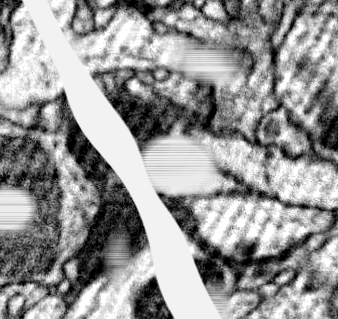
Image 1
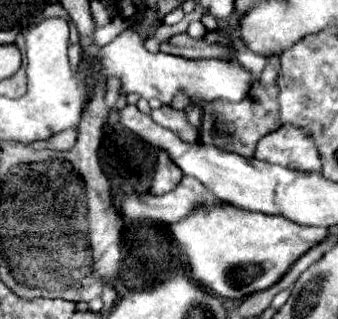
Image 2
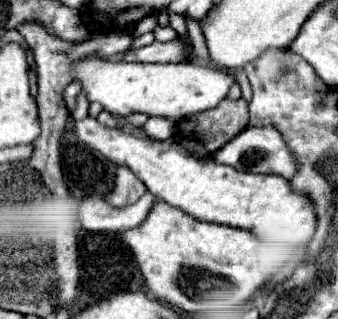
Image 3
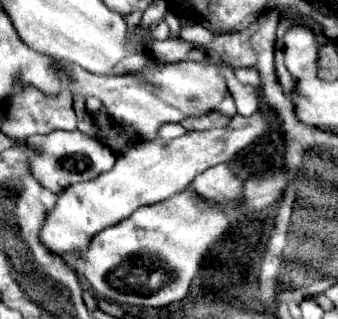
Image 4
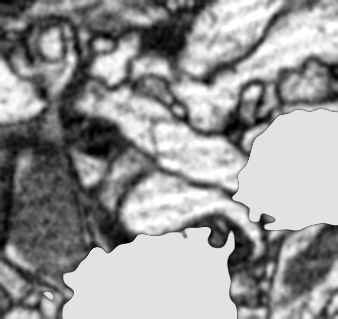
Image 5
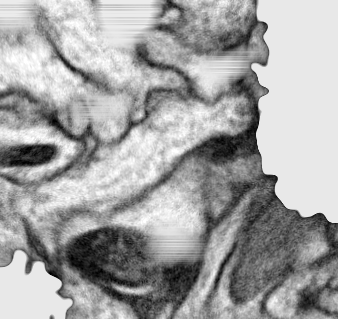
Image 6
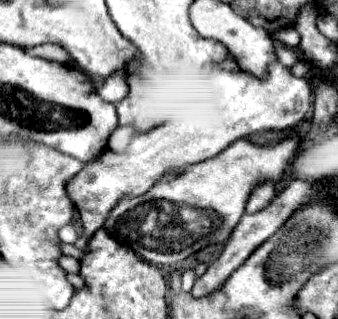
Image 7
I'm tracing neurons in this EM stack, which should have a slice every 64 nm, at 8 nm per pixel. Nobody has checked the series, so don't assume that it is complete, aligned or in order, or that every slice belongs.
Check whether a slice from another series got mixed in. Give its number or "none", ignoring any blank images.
none

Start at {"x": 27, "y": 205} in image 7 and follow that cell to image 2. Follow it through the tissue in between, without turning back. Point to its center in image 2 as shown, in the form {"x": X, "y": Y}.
{"x": 325, "y": 89}

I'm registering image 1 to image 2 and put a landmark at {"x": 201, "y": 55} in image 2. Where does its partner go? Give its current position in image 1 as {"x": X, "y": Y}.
{"x": 215, "y": 30}

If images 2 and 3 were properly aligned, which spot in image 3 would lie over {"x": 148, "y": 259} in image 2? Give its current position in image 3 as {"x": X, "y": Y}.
{"x": 106, "y": 264}

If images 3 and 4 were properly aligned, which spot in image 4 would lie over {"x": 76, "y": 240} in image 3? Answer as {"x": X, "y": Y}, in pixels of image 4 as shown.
{"x": 267, "y": 224}

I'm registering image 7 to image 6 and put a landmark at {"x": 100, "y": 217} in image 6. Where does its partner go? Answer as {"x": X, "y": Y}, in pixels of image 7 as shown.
{"x": 140, "y": 190}

